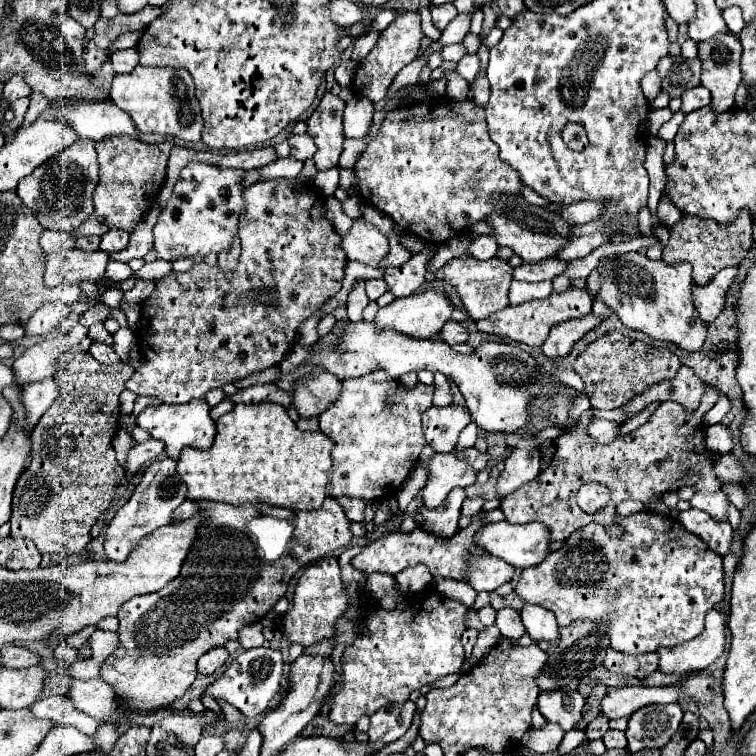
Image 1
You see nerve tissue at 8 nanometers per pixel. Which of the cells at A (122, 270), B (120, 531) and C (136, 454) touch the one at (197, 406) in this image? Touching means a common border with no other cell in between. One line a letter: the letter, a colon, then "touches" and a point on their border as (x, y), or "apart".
A: apart
B: touches (169, 457)
C: touches (162, 443)

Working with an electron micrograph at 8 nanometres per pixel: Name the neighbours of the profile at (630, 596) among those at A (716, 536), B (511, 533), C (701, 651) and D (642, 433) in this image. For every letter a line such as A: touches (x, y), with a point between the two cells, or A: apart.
A: touches (699, 537)
B: touches (538, 562)
C: touches (690, 638)
D: touches (584, 526)

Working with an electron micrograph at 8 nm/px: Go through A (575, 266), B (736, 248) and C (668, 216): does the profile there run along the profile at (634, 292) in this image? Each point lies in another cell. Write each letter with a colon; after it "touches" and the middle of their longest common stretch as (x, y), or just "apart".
A: touches (599, 261)
B: touches (678, 262)
C: apart

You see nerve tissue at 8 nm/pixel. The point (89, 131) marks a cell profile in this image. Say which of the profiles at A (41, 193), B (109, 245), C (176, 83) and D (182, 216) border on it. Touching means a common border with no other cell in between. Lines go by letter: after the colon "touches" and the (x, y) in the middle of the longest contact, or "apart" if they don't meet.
A: touches (88, 138)
B: apart
C: touches (126, 114)
D: apart

